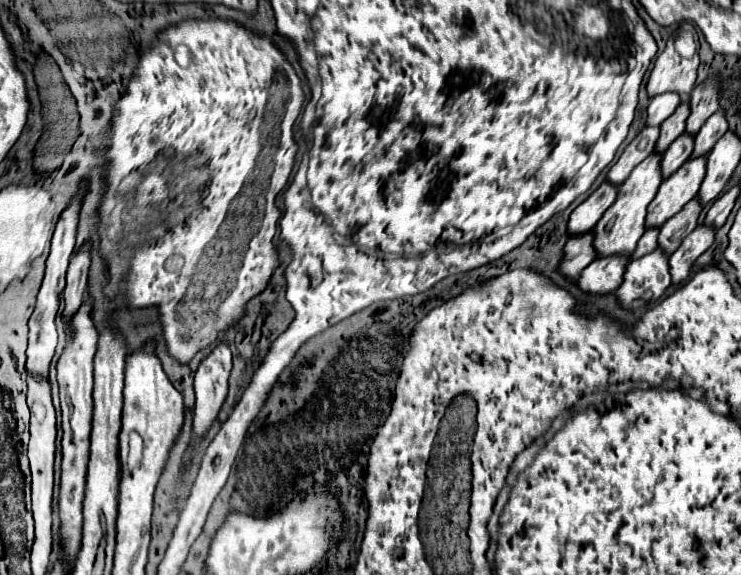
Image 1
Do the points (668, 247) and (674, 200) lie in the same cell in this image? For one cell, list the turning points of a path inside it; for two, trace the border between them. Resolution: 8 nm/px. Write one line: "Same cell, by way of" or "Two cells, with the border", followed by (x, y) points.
Two cells, with the border (660, 228), (673, 215), (679, 213), (689, 201), (696, 198)

